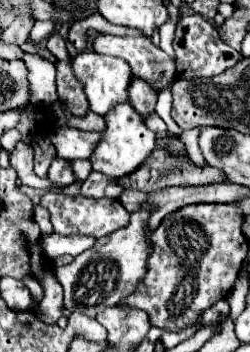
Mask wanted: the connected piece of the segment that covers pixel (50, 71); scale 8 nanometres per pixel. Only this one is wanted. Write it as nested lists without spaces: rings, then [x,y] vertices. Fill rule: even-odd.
[[[25,54],[23,56],[29,68],[29,84],[31,84],[31,104],[35,106],[49,106],[57,100],[57,84],[55,84],[55,66],[39,56]]]

